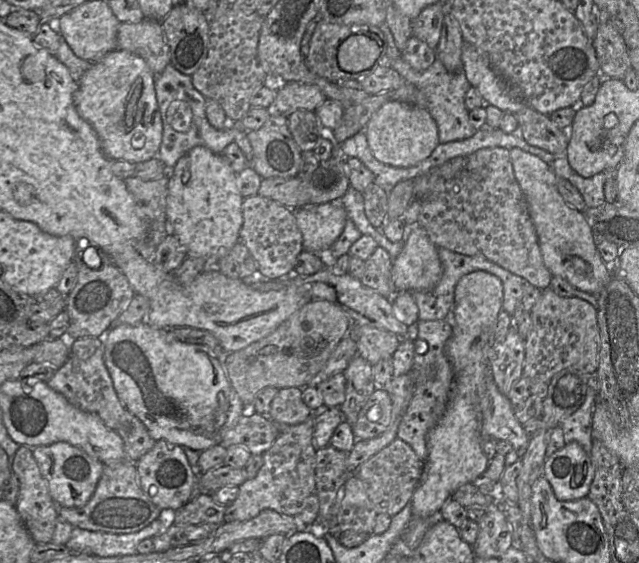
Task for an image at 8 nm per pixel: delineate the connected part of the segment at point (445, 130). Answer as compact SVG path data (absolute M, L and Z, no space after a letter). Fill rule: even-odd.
M383 22L378 28L385 37L386 55L390 60L390 67L396 70L406 82L415 85L425 97L425 107L421 107L426 109L434 119L438 129L438 141L447 143L473 136L476 129L469 121L468 109L465 106L465 95L471 85L463 67L455 73L449 72L436 53L436 58L431 66L424 71L416 71L402 59L401 51L397 49L388 25Z

